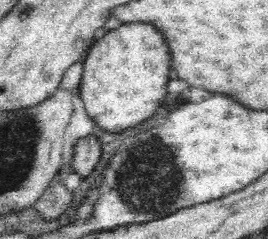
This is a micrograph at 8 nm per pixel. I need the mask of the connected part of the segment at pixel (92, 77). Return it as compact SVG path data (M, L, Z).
M124 22L116 29L102 32L88 50L79 85L80 98L87 115L96 125L111 133L123 132L127 127L137 126L153 117L167 97L171 61L173 57L165 35L151 23Z

